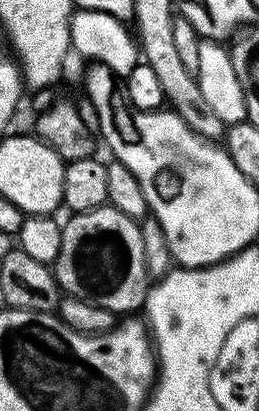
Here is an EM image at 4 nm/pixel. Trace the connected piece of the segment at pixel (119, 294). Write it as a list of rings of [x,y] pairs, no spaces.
[[[106,204],[95,208],[94,210],[88,210],[82,214],[73,214],[70,217],[70,222],[67,221],[61,227],[61,243],[59,244],[59,256],[55,263],[55,277],[57,285],[68,297],[78,298],[79,300],[87,300],[91,304],[95,304],[99,308],[107,308],[113,314],[118,316],[129,316],[134,312],[140,311],[145,304],[145,298],[149,294],[149,287],[151,285],[151,277],[148,272],[147,260],[144,259],[143,252],[143,236],[141,235],[141,227],[138,219],[132,218],[130,215],[125,215],[122,211],[119,211],[113,205]]]

